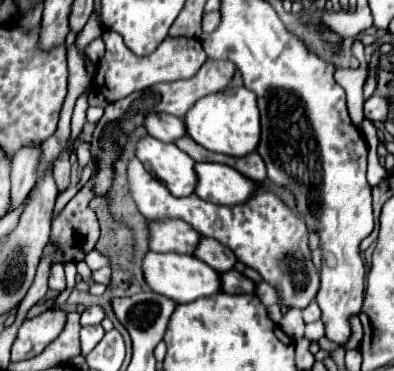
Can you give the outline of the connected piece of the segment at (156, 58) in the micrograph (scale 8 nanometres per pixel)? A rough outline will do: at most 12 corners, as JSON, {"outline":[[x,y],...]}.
{"outline":[[103,32],[93,86],[109,102],[193,78],[207,54],[197,38],[167,36],[147,56]]}

